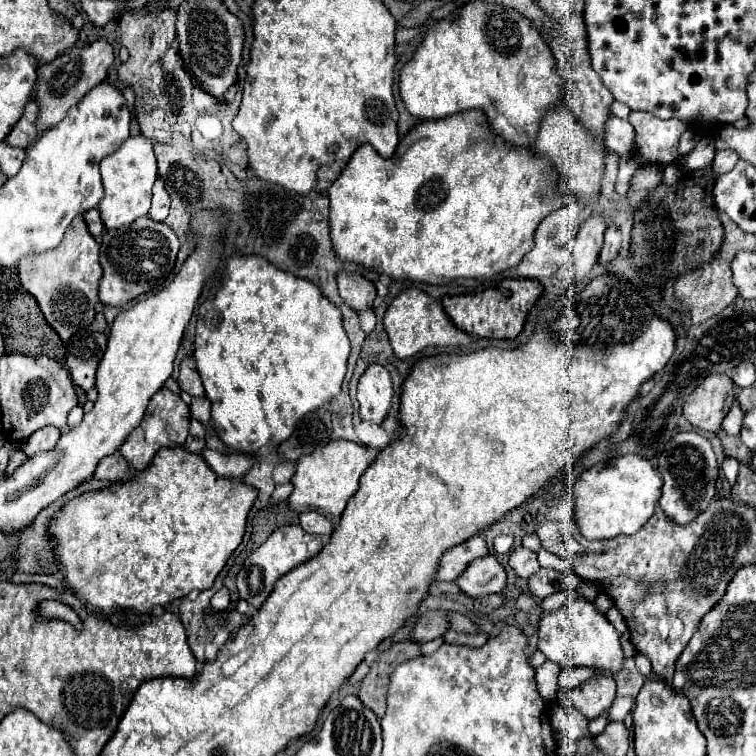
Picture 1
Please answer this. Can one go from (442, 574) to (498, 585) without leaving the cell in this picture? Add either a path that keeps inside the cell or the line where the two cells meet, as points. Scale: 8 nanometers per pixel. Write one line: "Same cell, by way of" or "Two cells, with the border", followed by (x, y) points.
Two cells, with the border (454, 582), (454, 579), (457, 579), (458, 575), (464, 572), (468, 563), (471, 563), (478, 557), (485, 557), (492, 553)

